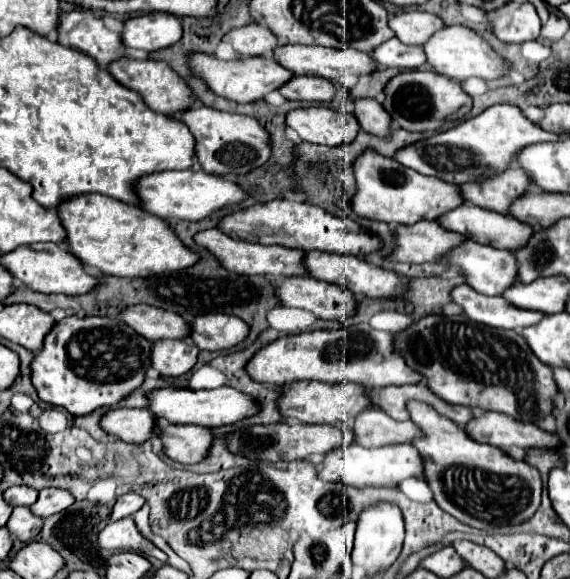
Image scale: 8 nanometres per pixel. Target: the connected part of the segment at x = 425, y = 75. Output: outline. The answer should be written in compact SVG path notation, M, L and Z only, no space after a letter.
M422 69L402 71L396 77L392 77L386 83L382 97L384 97L382 107L390 113L394 121L398 121L402 129L408 131L438 131L446 119L458 117L464 105L466 113L472 109L472 99L462 91L462 87L456 81L442 77L434 71L422 71Z

